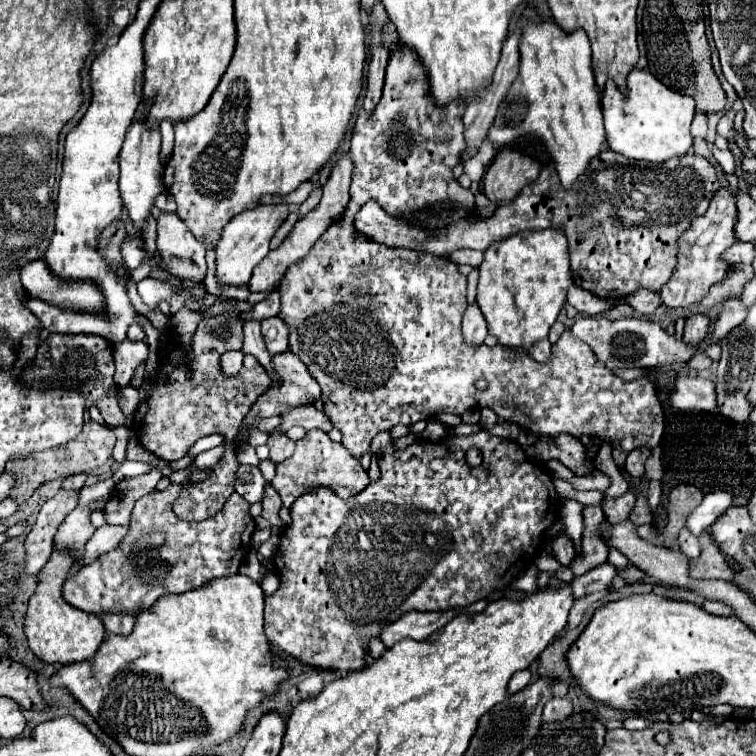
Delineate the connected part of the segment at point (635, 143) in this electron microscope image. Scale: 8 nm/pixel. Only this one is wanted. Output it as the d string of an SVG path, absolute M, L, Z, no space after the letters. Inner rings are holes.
M634 68L628 76L628 96L624 98L614 82L610 80L602 92L602 110L604 110L604 126L606 126L606 144L610 150L624 154L632 160L646 160L646 162L666 162L670 158L682 158L692 150L692 134L690 124L696 112L696 102L690 96L678 94L656 80L650 72Z

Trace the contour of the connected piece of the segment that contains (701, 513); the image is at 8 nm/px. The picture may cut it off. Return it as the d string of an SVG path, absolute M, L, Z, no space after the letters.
M718 490L718 492L710 492L704 496L702 504L690 514L688 522L686 522L686 528L698 536L702 534L706 528L712 526L712 522L722 516L730 506L732 506L732 500L734 496L726 490Z

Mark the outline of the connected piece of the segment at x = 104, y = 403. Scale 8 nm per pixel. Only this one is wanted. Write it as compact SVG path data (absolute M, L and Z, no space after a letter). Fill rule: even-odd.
M48 334L48 338L44 338L38 344L32 364L28 364L22 370L18 382L20 386L38 388L38 390L48 390L50 382L58 382L64 390L78 390L86 398L86 418L90 418L88 408L96 406L102 412L106 428L124 426L126 416L118 406L118 386L112 378L114 376L112 348L114 346L106 338L94 334ZM48 362L50 362L50 370L48 370Z

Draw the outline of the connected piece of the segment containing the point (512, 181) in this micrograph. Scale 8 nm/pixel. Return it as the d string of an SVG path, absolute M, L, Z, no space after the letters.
M502 148L484 174L484 194L490 202L502 204L514 200L524 186L540 174L540 164L516 150Z

